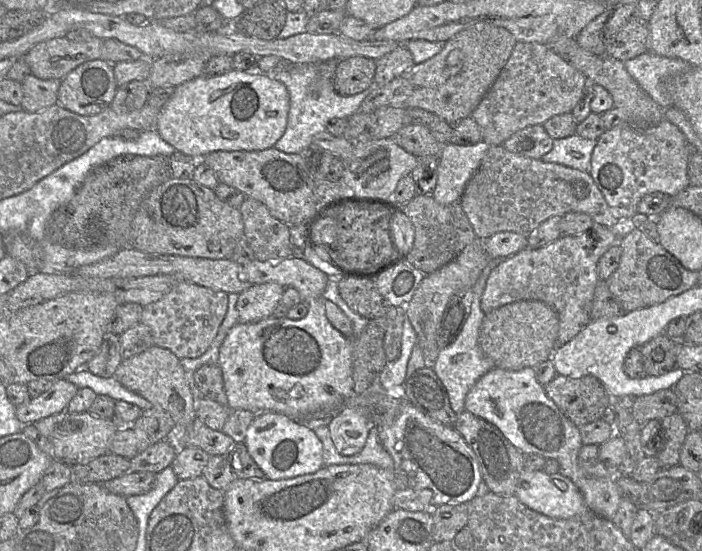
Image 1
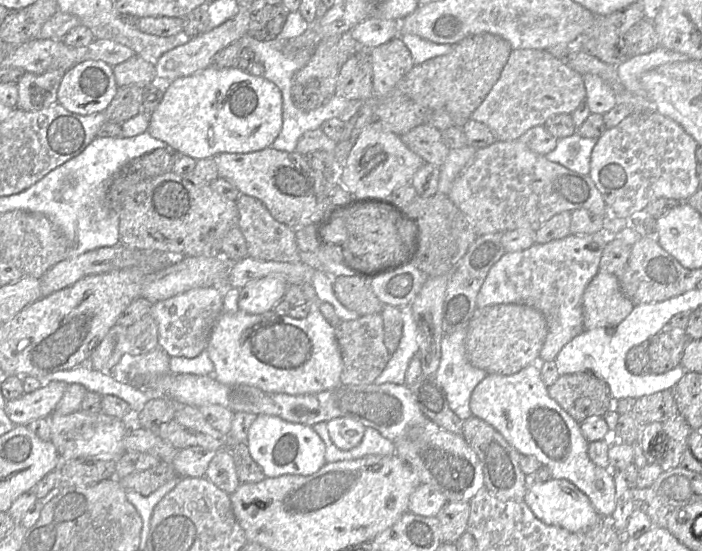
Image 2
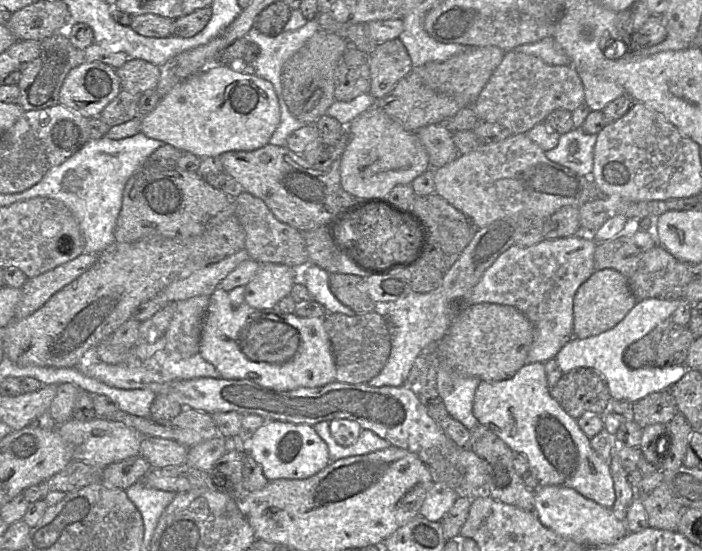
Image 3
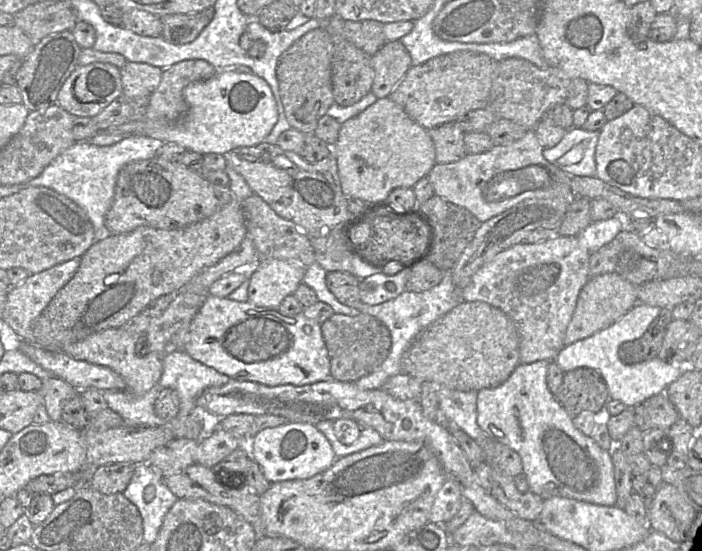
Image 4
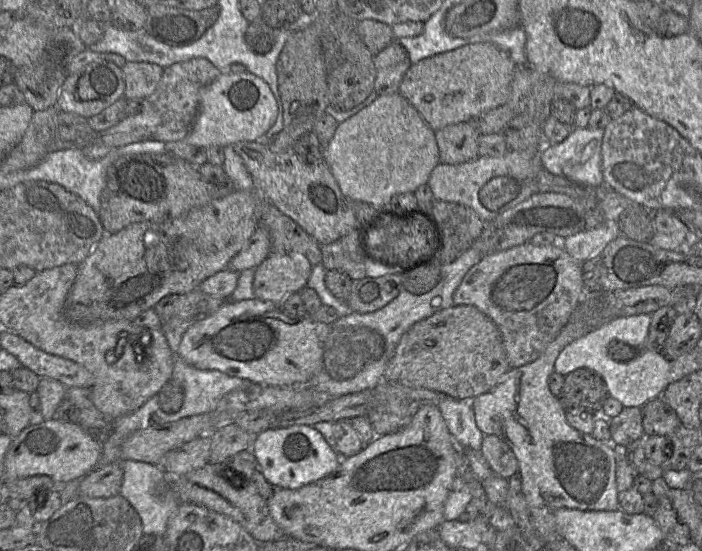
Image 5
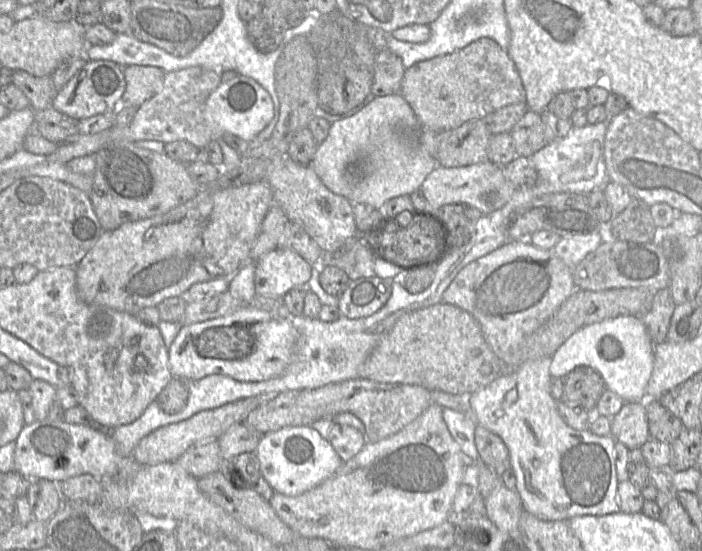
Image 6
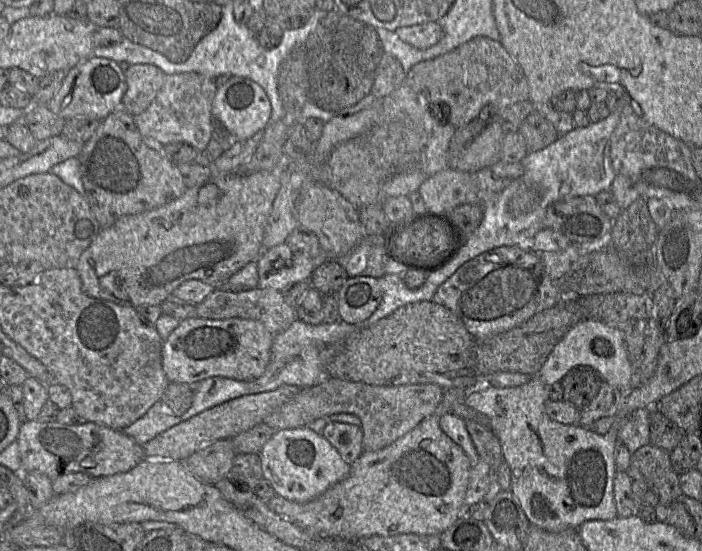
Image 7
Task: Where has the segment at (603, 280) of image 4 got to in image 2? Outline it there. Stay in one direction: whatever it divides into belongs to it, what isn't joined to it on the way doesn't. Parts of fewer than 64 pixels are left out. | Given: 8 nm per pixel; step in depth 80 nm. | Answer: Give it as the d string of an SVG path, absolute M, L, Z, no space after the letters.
M599 271L583 293L584 329L617 326L630 314L634 306L621 290L618 277Z

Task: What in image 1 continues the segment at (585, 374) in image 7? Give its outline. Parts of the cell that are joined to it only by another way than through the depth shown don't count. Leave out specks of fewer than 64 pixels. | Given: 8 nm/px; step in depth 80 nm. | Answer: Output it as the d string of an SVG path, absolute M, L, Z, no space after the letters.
M557 374L552 381L544 386L544 389L559 410L577 427L601 419L604 410L613 401L605 386L591 375L572 378Z

